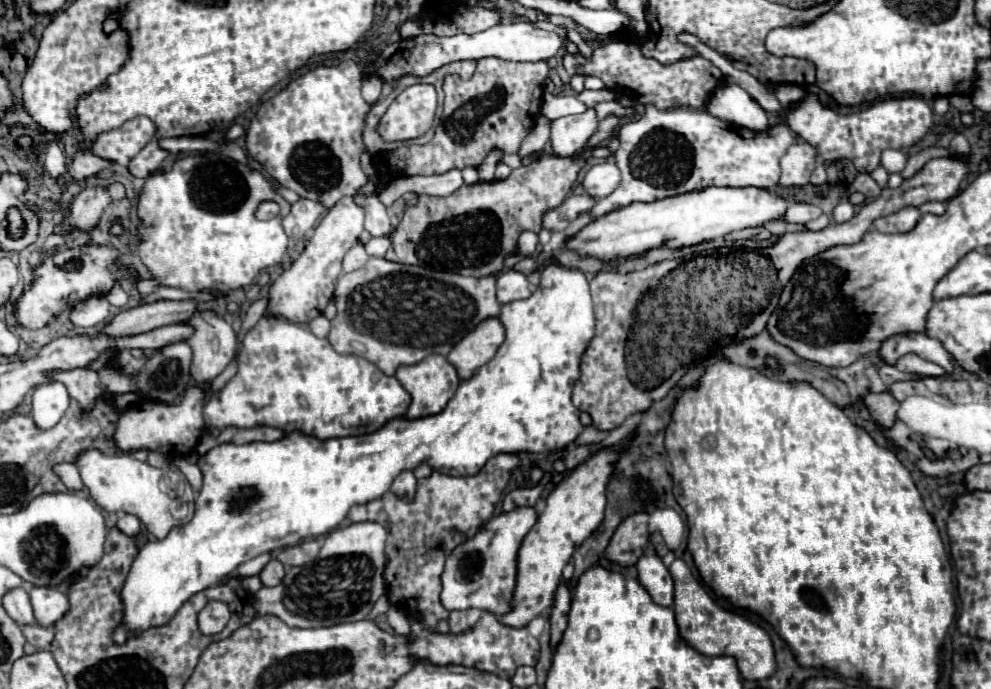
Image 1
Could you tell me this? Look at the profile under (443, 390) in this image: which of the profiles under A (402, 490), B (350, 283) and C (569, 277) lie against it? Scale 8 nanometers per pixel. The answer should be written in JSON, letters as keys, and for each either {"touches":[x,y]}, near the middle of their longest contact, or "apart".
{"A":"apart","B":{"touches":[419,361]},"C":{"touches":[438,411]}}

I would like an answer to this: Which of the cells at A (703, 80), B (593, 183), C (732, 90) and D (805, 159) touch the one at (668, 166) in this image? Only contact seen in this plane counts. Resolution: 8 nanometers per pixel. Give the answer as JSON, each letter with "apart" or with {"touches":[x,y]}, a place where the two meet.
{"A":{"touches":[655,106]},"B":{"touches":[619,181]},"C":{"touches":[740,125]},"D":{"touches":[782,157]}}

